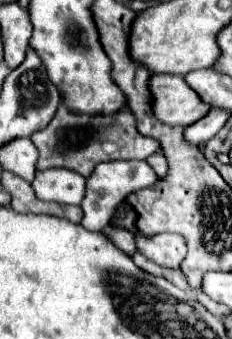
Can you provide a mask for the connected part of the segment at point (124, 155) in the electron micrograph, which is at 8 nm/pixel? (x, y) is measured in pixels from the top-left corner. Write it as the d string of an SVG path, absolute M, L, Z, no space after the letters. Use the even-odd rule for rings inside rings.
M62 101L54 119L44 129L32 133L30 139L40 153L36 169L66 167L66 169L78 171L84 177L88 177L94 171L94 167L102 161L146 159L160 147L156 139L150 139L138 133L136 115L132 113L130 105L124 105L112 115L82 115L82 113L72 113Z

